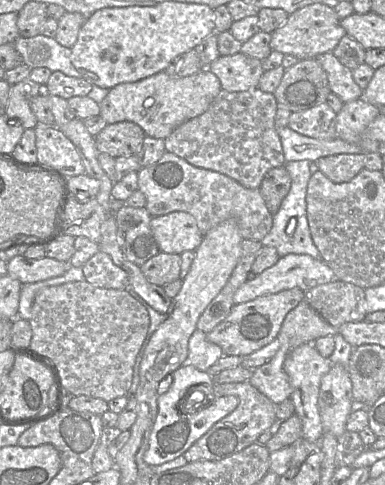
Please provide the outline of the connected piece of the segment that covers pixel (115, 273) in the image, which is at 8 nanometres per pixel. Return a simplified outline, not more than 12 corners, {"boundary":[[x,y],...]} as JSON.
{"boundary":[[102,250],[83,266],[85,281],[129,289],[127,272]]}

